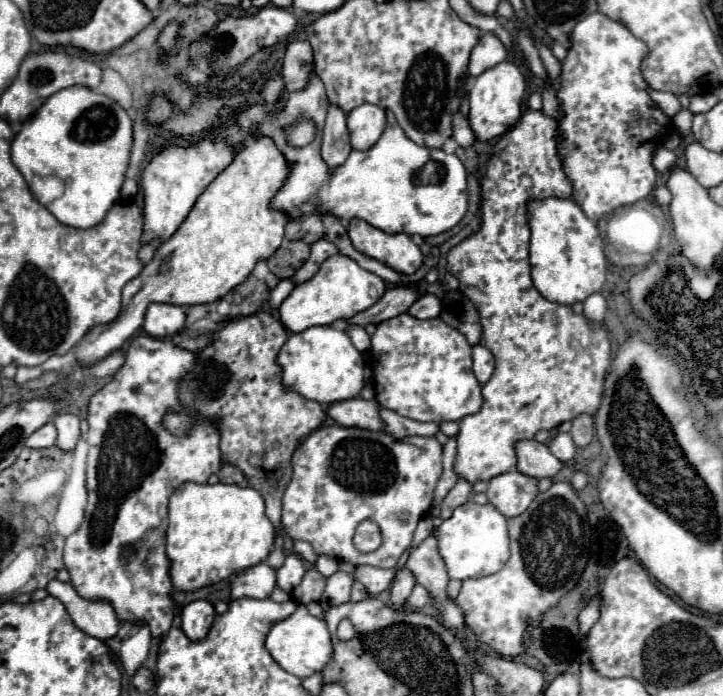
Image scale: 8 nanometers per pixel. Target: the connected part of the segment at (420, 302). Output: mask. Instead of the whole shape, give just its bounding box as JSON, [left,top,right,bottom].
[407,295,441,319]

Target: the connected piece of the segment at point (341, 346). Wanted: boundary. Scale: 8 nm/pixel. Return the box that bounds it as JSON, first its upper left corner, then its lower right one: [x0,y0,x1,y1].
[277,327,363,407]

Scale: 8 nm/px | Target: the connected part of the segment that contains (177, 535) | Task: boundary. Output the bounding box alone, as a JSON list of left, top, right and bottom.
[167,483,275,591]

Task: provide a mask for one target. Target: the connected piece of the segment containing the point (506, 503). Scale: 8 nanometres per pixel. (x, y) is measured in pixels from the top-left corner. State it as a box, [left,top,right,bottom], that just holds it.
[487,471,537,517]

